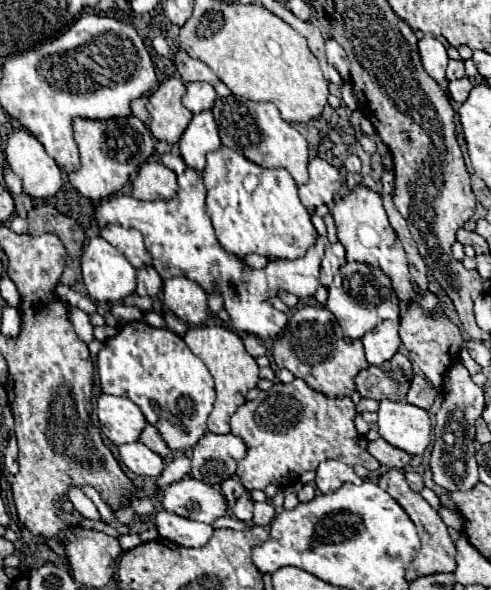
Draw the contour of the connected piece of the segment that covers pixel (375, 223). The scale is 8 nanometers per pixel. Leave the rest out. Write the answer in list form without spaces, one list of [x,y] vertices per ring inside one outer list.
[[[359,185],[345,199],[339,199],[335,203],[331,215],[337,223],[339,241],[343,243],[343,247],[347,251],[347,261],[363,261],[369,265],[379,265],[393,279],[395,289],[399,289],[399,291],[411,289],[405,251],[403,251],[403,245],[397,239],[393,227],[389,225],[389,219],[383,209],[379,193]]]

